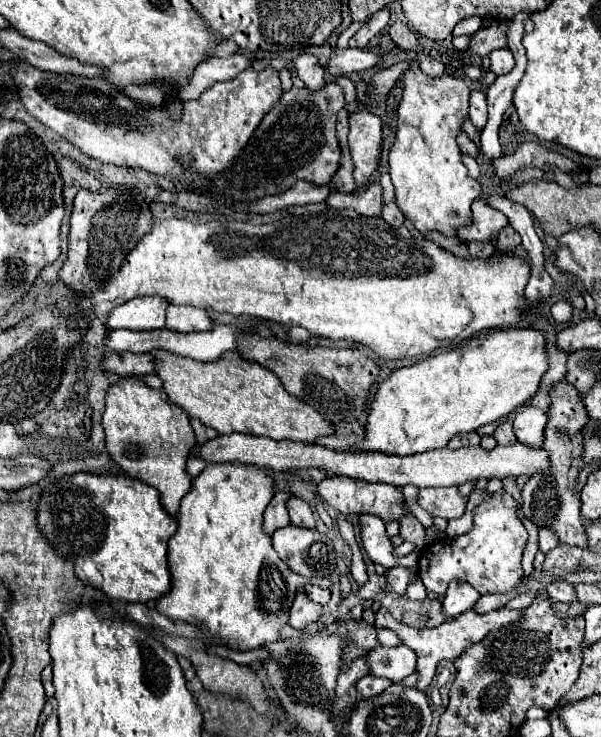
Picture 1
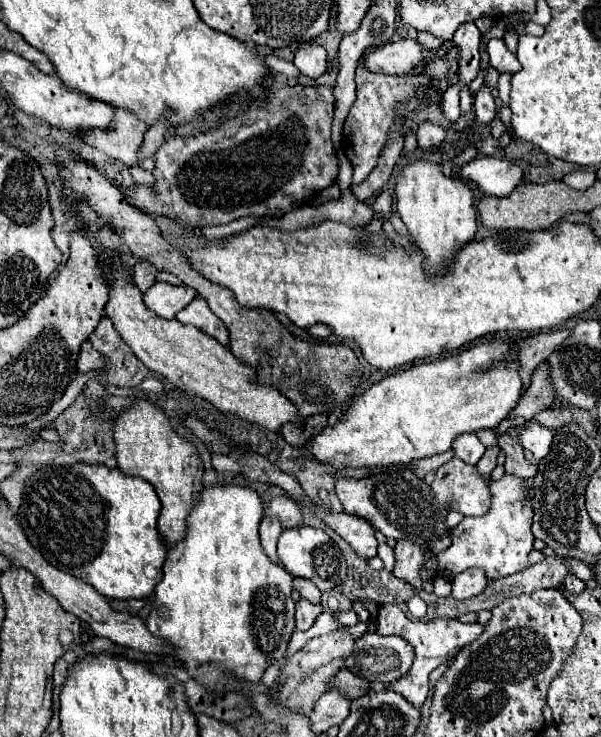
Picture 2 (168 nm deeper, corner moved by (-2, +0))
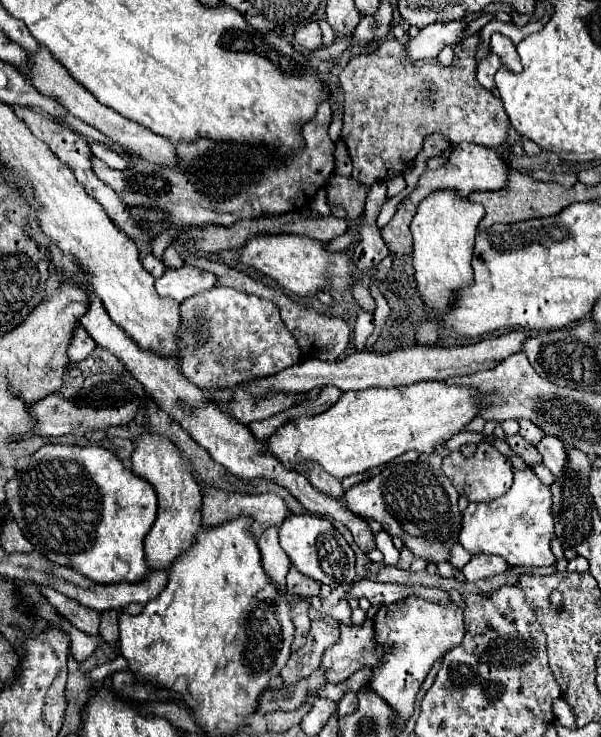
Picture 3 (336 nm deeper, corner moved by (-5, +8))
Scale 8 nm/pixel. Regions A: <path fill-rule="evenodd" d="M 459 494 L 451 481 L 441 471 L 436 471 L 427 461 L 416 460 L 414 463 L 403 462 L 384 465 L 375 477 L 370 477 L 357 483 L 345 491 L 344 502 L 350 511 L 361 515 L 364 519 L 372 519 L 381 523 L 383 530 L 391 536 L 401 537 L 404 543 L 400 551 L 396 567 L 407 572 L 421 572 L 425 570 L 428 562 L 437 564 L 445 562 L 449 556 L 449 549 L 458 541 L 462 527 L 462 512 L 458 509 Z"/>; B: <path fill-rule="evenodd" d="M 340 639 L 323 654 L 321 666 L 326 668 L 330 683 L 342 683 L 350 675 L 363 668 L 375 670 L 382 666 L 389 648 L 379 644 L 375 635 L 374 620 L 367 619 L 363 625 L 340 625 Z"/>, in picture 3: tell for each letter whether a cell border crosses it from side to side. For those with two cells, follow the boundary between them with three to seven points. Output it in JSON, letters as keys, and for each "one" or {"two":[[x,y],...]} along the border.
{"A":{"two":[[404,547],[414,554],[423,556],[428,561]]},"B":"one"}

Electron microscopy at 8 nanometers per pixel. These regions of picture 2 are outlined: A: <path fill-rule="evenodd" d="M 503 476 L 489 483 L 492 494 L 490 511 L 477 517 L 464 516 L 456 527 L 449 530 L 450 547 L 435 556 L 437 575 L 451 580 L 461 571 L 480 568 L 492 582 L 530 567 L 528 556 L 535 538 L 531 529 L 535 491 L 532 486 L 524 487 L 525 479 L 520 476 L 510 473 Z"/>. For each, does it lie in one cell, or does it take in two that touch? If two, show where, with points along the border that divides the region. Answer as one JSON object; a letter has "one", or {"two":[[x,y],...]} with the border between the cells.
{"A":"one"}

